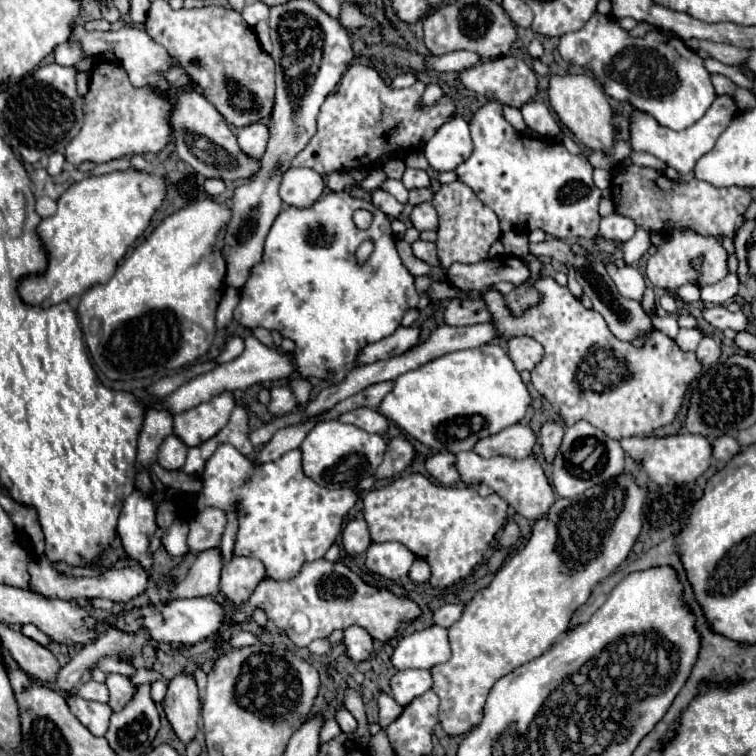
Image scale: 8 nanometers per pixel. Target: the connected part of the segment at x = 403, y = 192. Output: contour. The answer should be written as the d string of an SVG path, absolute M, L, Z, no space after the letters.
M385 180L381 188L383 188L385 192L389 192L391 196L395 196L397 202L401 202L401 204L407 202L407 188L403 186L401 180Z

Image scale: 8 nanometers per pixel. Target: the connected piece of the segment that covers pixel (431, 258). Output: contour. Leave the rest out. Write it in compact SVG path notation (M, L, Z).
M417 240L417 242L413 242L413 244L411 244L411 248L413 248L413 254L415 254L419 260L427 262L427 264L429 264L429 266L433 266L433 268L439 268L437 246L435 246L433 242L423 242L423 240Z

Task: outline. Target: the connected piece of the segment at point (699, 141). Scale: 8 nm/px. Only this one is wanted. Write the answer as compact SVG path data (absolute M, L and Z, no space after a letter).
M717 94L711 108L705 112L705 116L701 120L697 120L693 126L689 126L685 130L671 130L671 128L661 126L647 112L633 110L631 116L629 116L631 118L631 140L629 142L631 142L633 150L649 152L649 154L657 156L659 160L663 160L665 164L669 164L671 168L675 168L677 172L691 172L695 162L715 146L717 138L725 132L725 128L737 116L737 112L739 112L739 108L737 108L733 96Z

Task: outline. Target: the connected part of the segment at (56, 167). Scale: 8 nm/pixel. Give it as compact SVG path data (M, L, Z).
M59 152L57 154L51 154L49 156L49 162L47 162L47 174L57 176L61 172L63 164L65 164L65 156L63 154L59 154Z

